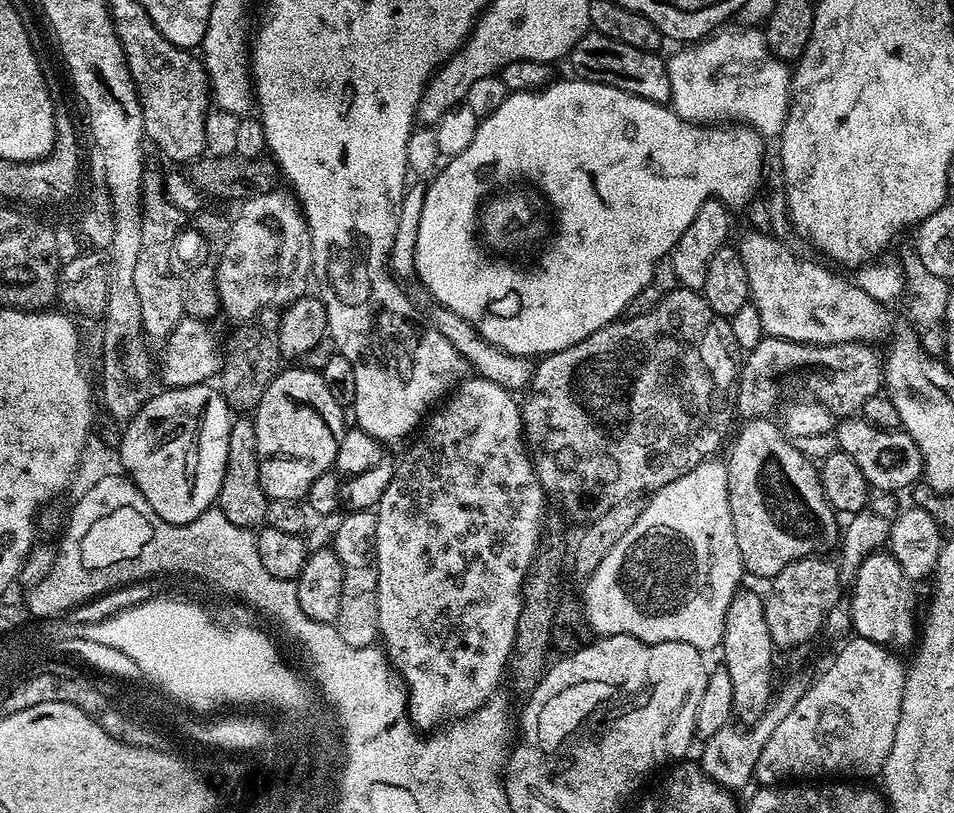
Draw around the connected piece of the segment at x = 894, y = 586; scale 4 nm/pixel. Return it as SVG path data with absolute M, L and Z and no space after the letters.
M877 550L868 553L860 563L852 584L851 631L856 636L866 638L875 644L885 645L893 650L901 650L918 636L918 616L916 620L916 592L913 581L898 566L891 551Z

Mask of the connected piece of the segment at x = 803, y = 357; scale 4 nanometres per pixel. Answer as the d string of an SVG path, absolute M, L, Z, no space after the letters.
M765 335L753 348L747 349L745 360L738 372L738 383L734 389L734 408L744 418L764 418L768 411L780 400L780 379L793 372L804 379L804 384L813 392L815 403L821 404L831 416L847 418L863 413L866 398L877 395L884 382L882 356L875 352L868 342L850 344L799 344L793 340L783 340L777 336Z

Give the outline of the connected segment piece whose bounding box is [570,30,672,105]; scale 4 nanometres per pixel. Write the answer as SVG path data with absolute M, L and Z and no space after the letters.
M594 31L584 33L570 53L572 68L581 80L589 80L595 84L614 86L623 92L634 94L638 98L646 98L655 104L667 105L672 99L670 74L663 55L634 50L634 46L625 46L623 42L614 42L614 38L606 38L606 34Z

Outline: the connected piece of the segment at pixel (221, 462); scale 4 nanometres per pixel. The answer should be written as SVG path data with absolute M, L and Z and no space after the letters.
M211 383L163 391L153 394L146 406L138 410L136 417L127 421L119 448L121 466L128 479L146 498L146 502L150 502L158 518L171 524L189 524L216 504L222 486L222 474L226 470L233 417L228 416L230 407L221 389Z

